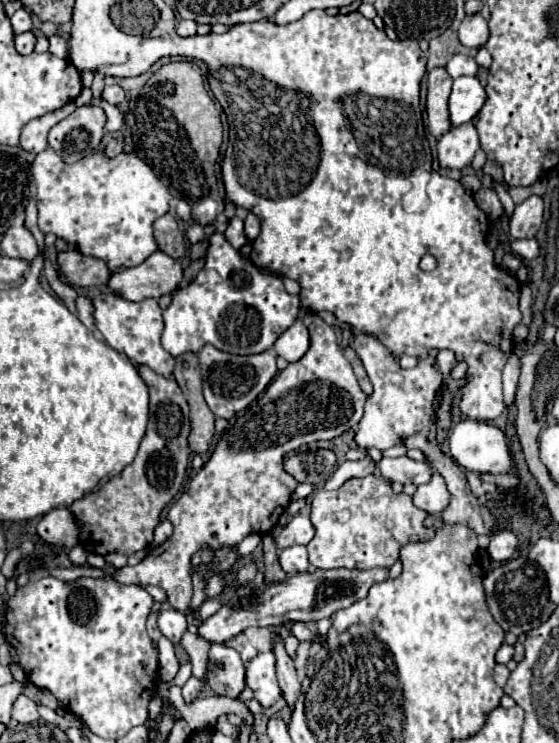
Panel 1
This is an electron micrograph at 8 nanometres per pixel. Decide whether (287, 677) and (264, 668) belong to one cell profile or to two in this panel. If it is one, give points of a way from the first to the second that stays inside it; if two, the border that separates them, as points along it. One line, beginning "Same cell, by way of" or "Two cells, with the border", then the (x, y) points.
Two cells, with the border (272, 651), (275, 655), (276, 675), (278, 678), (280, 689), (282, 690), (282, 695)

